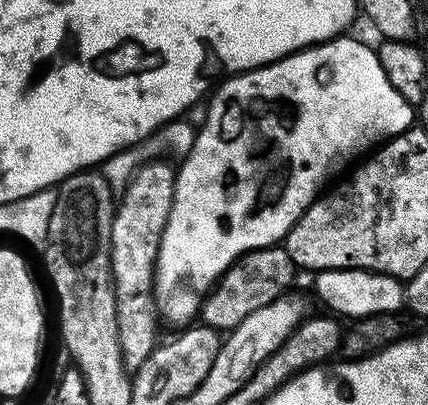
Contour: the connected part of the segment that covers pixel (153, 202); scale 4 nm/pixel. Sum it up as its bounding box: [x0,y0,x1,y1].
[110,160,176,372]

